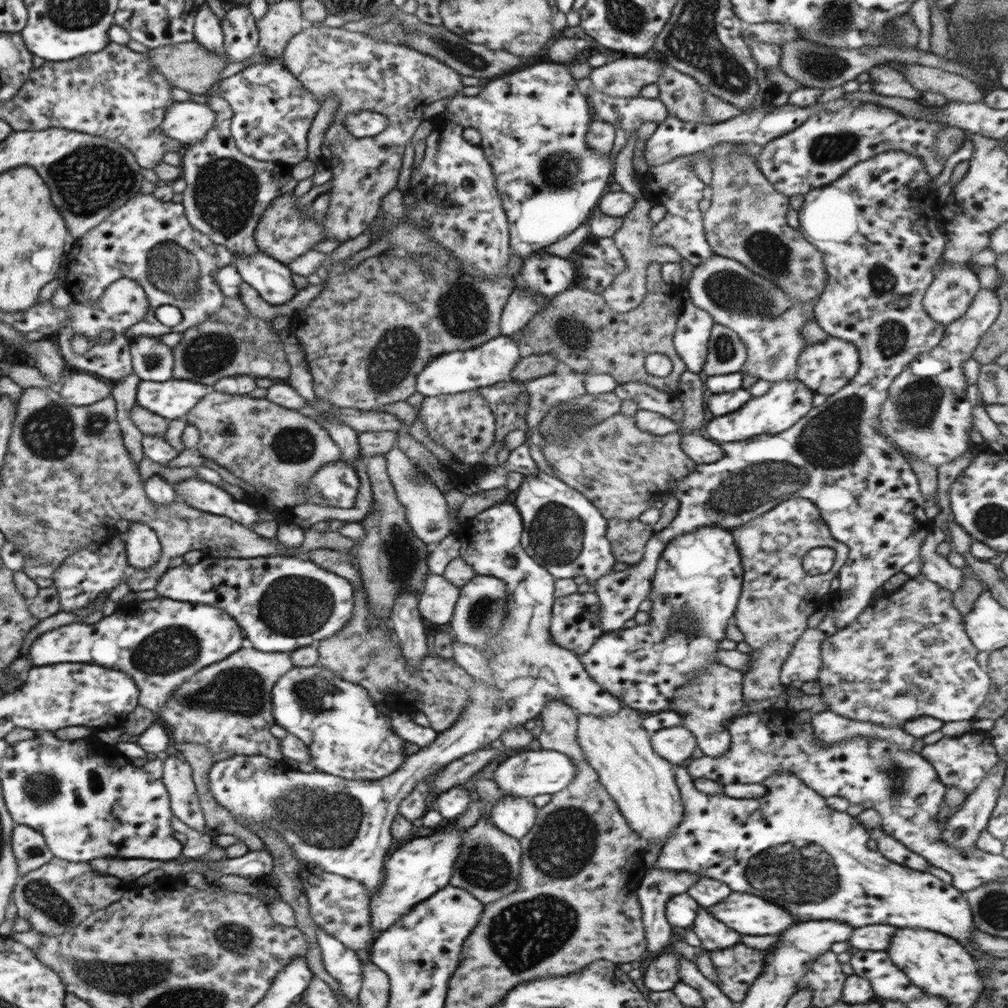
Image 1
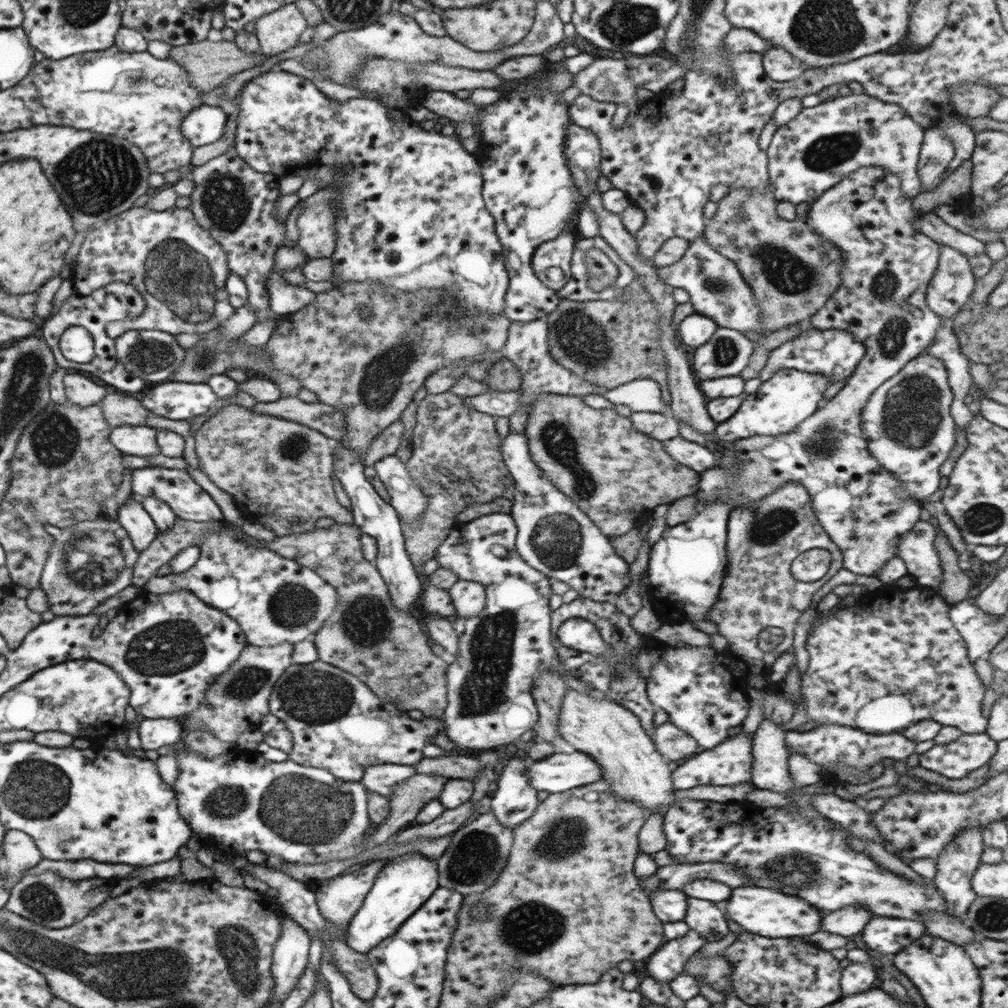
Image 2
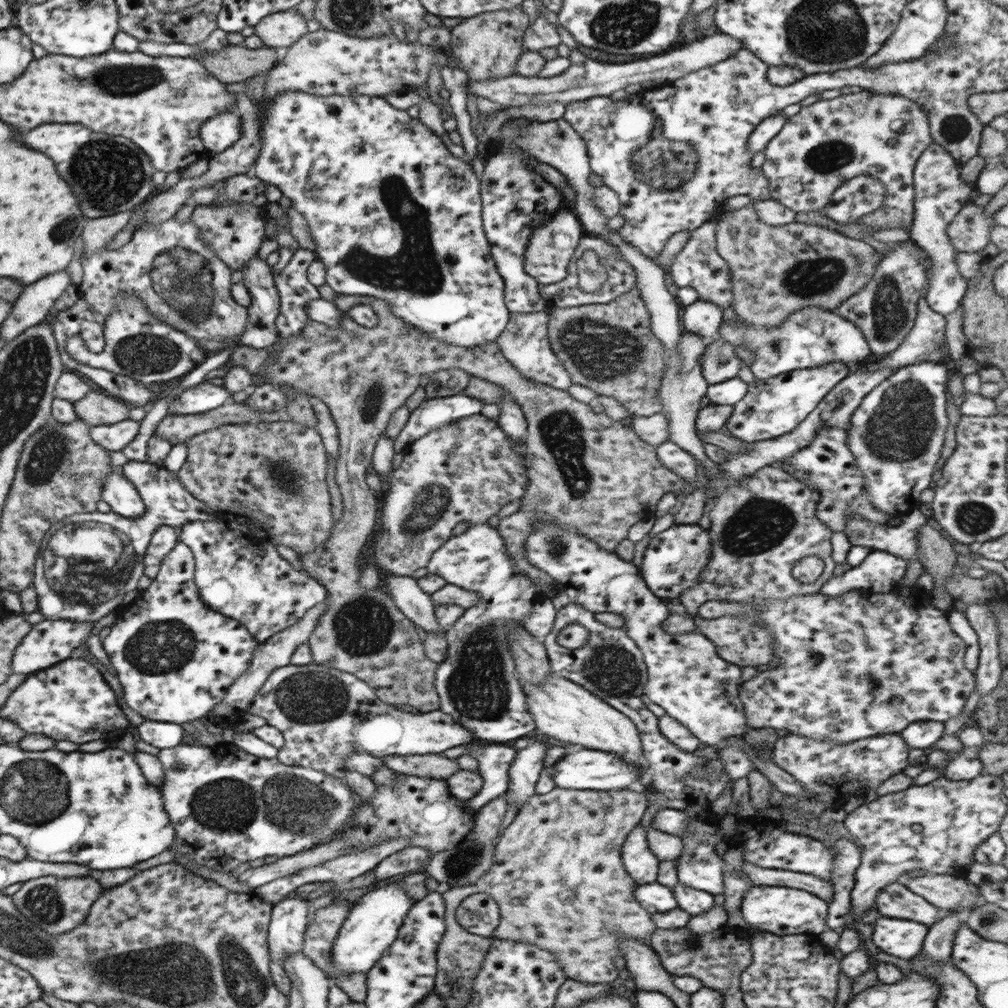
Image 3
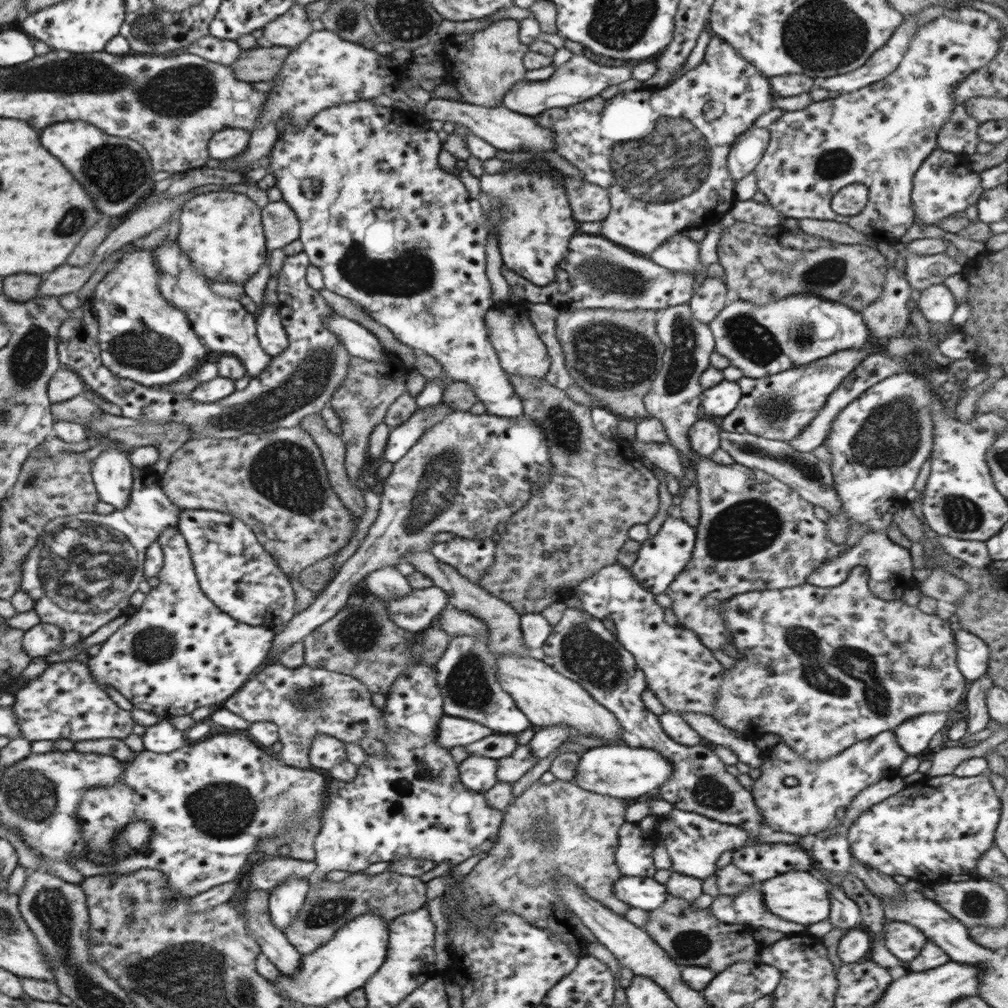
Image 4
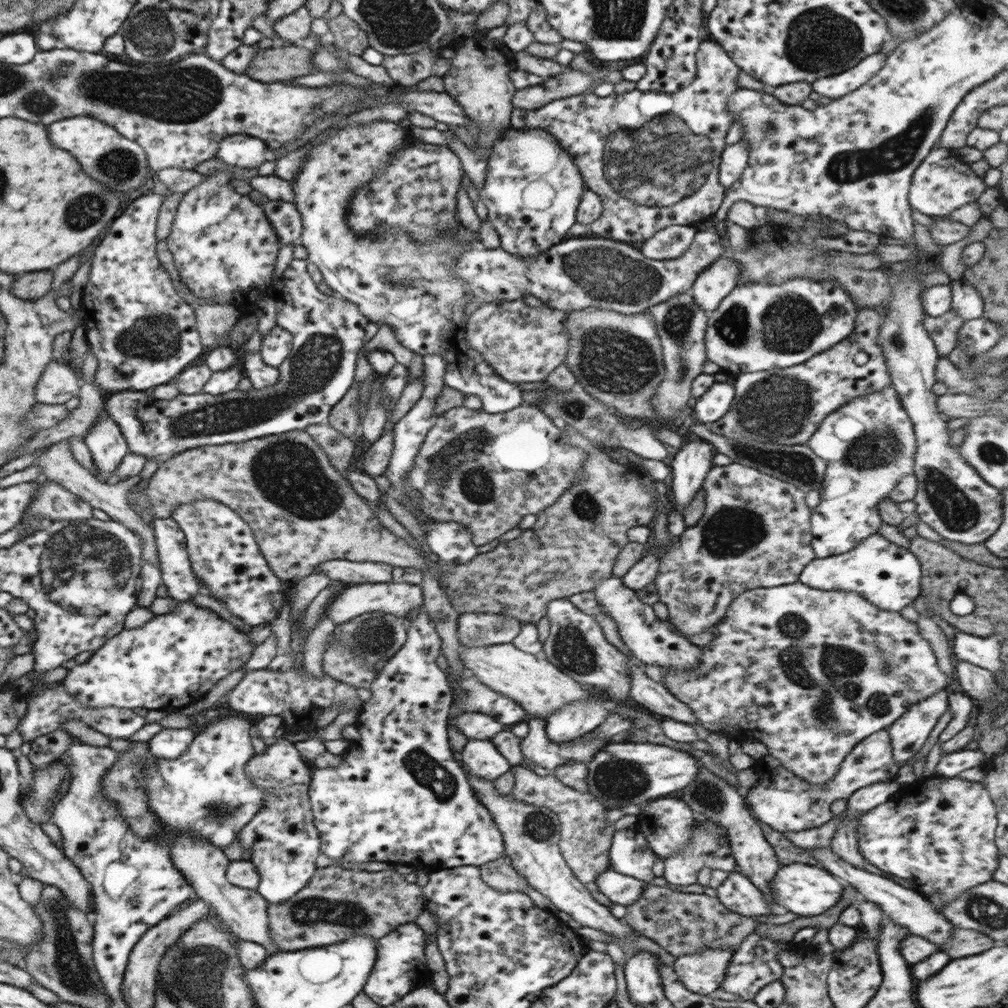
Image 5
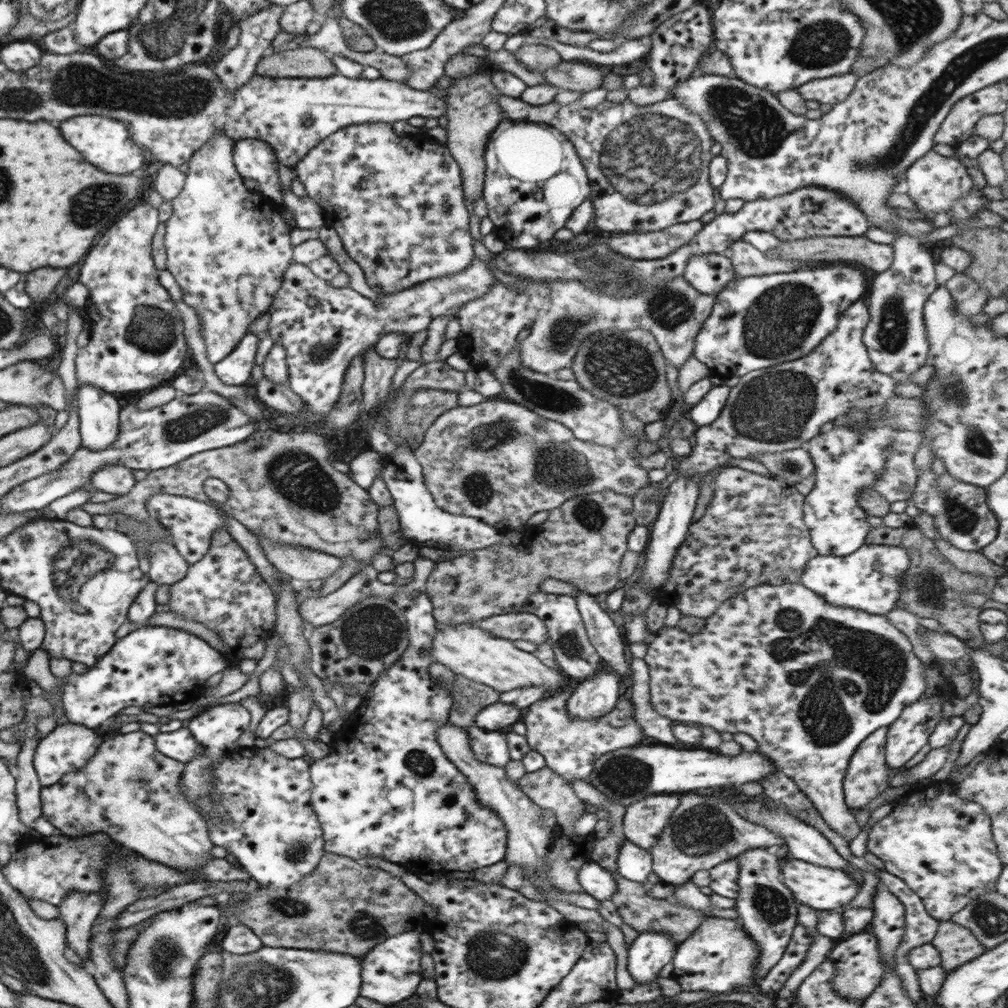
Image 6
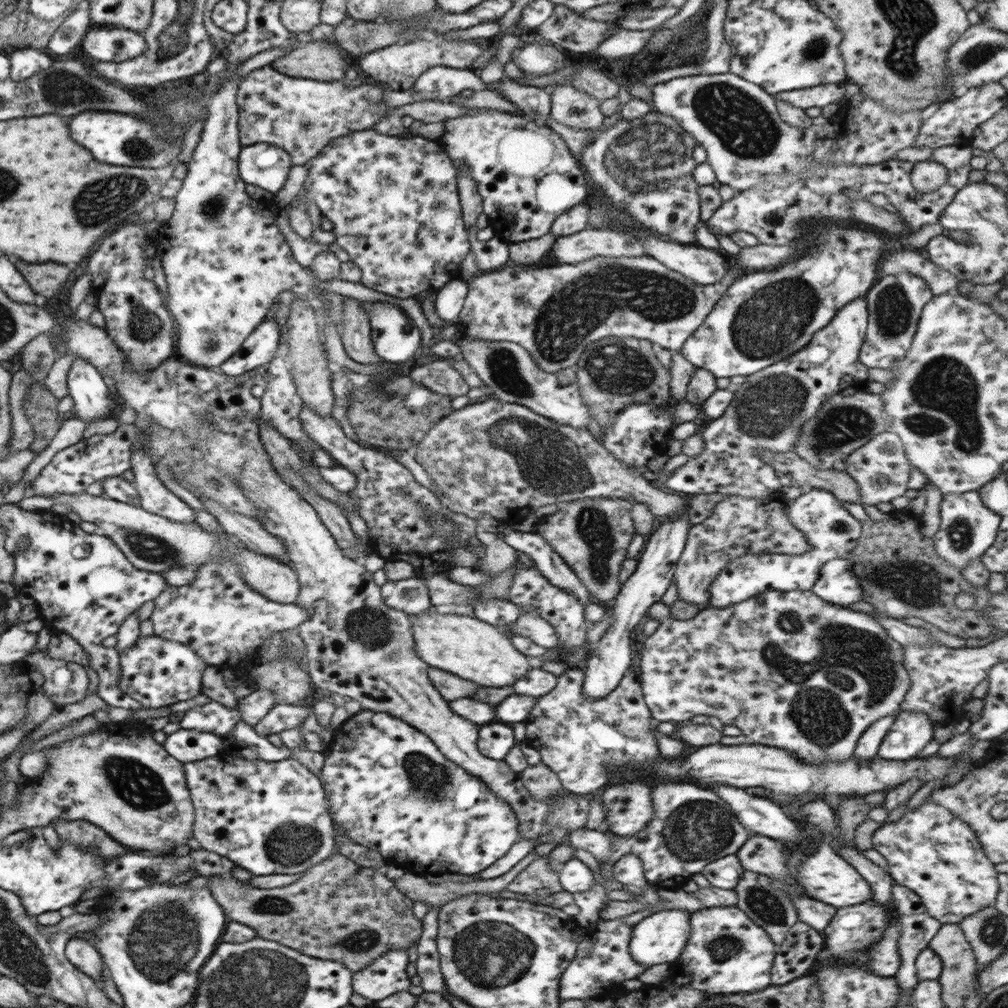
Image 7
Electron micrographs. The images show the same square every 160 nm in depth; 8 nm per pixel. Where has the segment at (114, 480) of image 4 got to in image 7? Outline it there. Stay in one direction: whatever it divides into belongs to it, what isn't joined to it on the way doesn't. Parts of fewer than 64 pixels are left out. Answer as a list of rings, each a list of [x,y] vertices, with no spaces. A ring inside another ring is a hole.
[[[76,357],[67,372],[67,379],[69,395],[74,400],[72,415],[83,422],[87,422],[87,424],[90,420],[110,418],[112,408],[114,408],[114,402],[110,399],[111,386],[108,381],[101,377],[95,366],[92,366],[89,361],[83,358]]]

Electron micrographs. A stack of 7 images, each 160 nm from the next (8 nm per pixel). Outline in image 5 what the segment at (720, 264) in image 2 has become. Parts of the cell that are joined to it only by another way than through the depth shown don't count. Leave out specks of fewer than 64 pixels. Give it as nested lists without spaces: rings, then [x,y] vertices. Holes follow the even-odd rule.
[[[670,225],[655,232],[648,242],[637,248],[645,258],[651,260],[676,260],[692,246],[697,231],[693,225]]]

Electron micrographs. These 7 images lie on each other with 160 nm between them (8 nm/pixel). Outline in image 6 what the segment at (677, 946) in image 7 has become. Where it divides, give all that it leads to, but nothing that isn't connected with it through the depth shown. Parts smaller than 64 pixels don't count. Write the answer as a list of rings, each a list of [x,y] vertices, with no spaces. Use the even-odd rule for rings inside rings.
[[[644,931],[628,947],[627,970],[638,985],[650,984],[668,962],[673,962],[677,945],[672,937]]]

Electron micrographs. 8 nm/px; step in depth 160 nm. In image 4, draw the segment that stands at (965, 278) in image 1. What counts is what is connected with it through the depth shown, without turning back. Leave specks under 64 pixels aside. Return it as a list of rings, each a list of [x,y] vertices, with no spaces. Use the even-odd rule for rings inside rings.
[[[938,147],[921,164],[913,177],[911,201],[915,216],[922,221],[922,224],[937,226],[944,218],[963,214],[963,211],[976,203],[982,194],[983,188],[979,174],[966,168],[956,154],[945,152]],[[935,284],[921,290],[918,307],[928,321],[946,323],[957,307],[952,291],[944,284]]]

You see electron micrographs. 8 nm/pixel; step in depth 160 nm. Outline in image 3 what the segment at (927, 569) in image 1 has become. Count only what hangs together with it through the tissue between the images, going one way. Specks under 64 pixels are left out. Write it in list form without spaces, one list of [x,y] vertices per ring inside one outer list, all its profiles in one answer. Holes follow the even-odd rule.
[[[919,508],[903,516],[897,526],[875,523],[855,514],[849,516],[843,533],[853,546],[869,546],[901,556],[907,562],[917,559],[917,530],[926,522],[931,522],[929,514]]]

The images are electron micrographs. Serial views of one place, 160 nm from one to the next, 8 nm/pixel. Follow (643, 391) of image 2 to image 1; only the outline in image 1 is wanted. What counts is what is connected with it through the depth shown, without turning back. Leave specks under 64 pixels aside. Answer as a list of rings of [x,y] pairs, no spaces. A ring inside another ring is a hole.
[[[628,382],[620,384],[613,391],[620,400],[635,398],[640,410],[657,412],[666,418],[673,419],[675,423],[681,421],[684,407],[680,399],[672,399],[670,395],[648,386],[646,383]]]

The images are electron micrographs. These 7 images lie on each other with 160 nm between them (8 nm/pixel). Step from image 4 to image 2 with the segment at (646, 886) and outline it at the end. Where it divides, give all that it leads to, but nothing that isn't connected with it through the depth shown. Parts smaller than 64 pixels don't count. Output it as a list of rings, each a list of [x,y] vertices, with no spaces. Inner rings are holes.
[[[658,889],[649,899],[654,914],[666,923],[684,920],[688,908],[687,897],[682,890]]]

